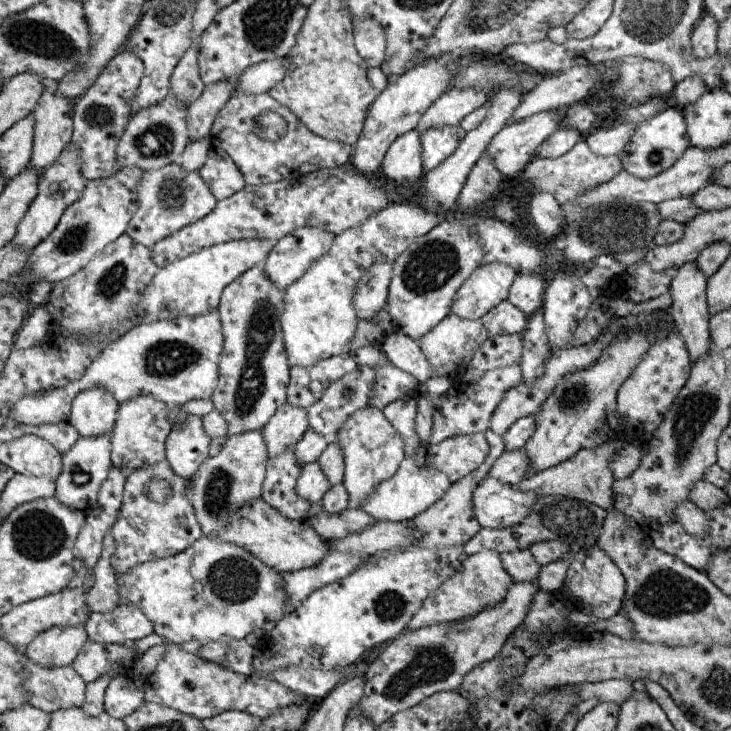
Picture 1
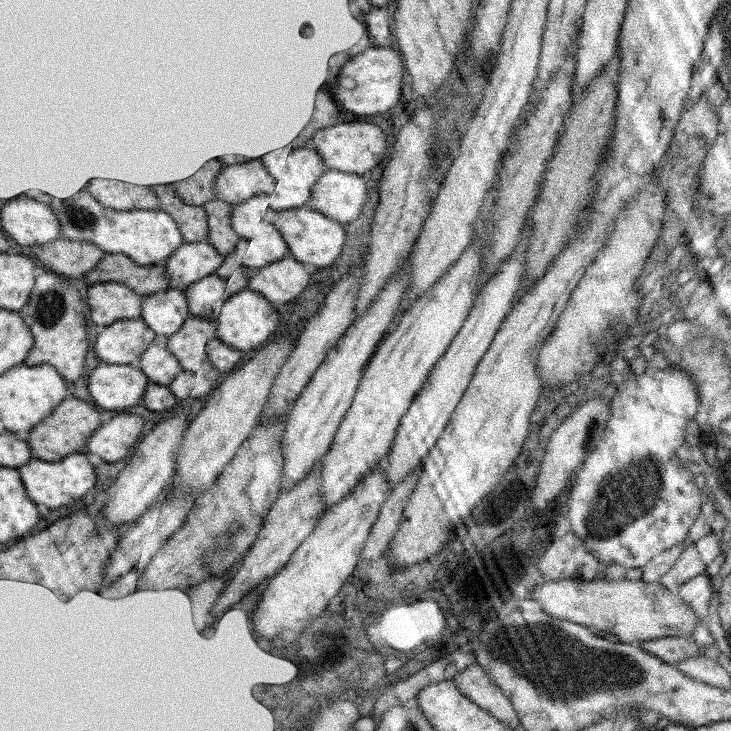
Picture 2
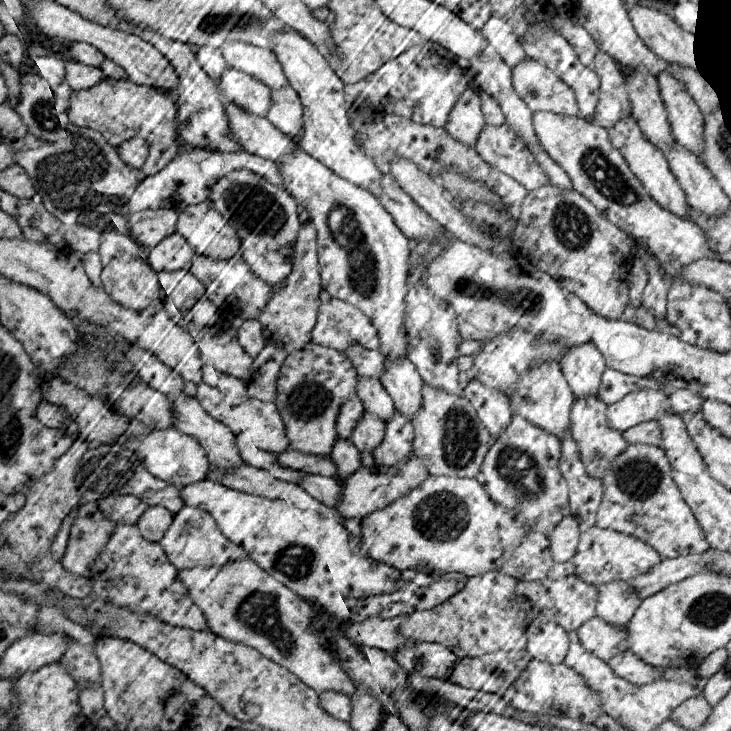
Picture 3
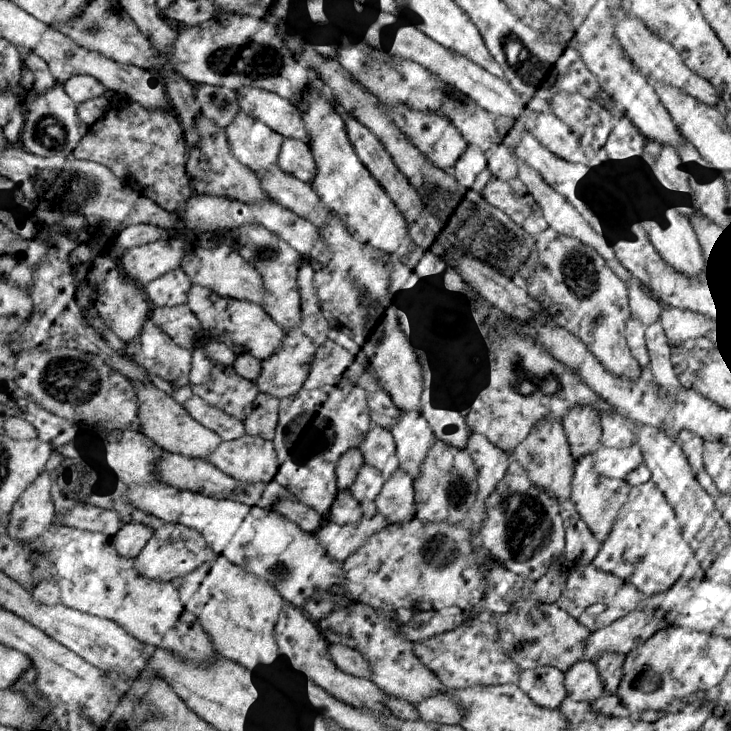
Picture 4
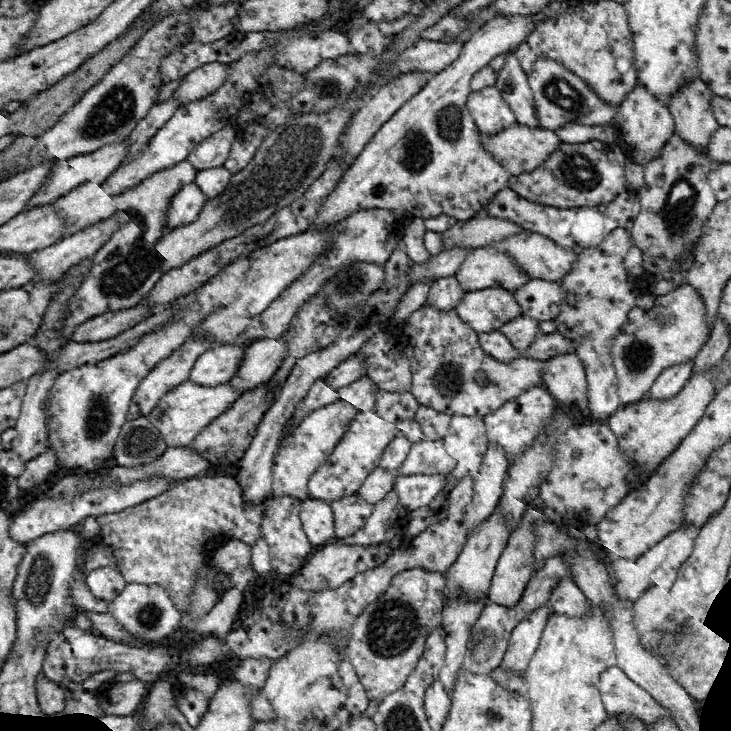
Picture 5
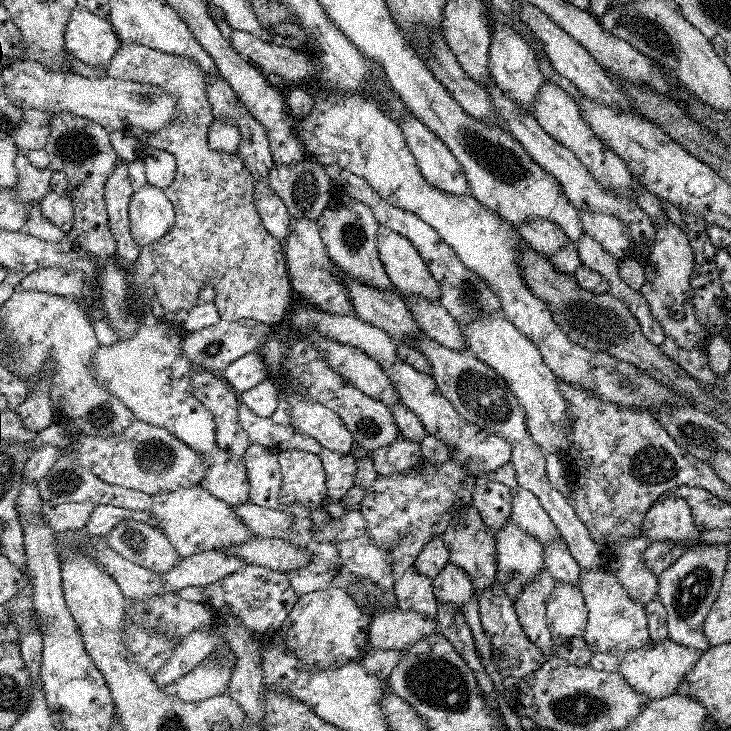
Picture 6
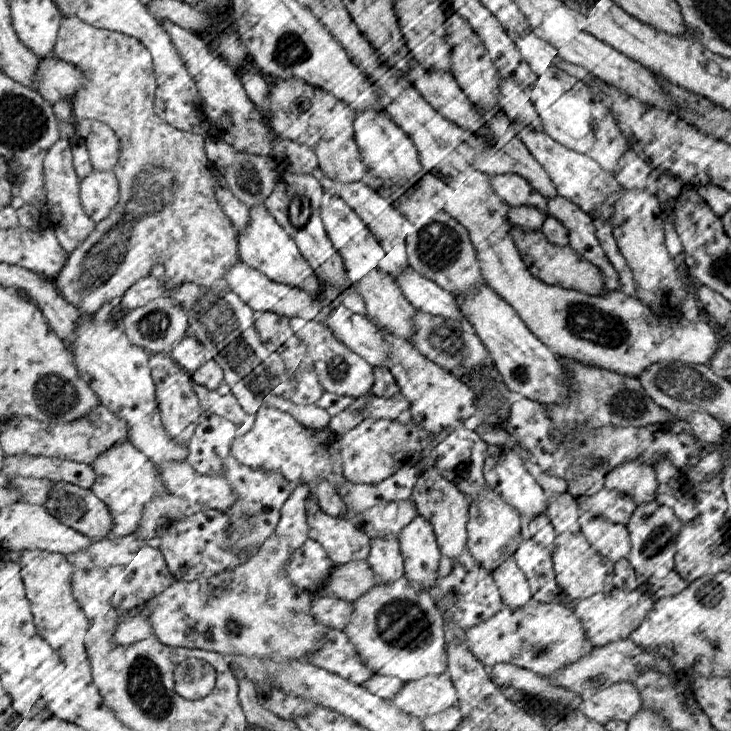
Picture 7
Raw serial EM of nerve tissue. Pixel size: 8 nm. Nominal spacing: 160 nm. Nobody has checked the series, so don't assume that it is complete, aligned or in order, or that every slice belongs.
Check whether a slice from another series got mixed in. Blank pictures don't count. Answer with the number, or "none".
2

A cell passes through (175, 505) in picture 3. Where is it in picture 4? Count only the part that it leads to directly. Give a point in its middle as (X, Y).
(77, 482)

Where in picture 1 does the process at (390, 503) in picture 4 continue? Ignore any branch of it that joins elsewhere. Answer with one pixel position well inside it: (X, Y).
(278, 491)

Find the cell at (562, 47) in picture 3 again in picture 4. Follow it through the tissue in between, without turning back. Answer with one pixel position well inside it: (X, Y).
(592, 124)

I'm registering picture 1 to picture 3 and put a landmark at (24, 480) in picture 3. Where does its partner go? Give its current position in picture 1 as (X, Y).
(664, 530)

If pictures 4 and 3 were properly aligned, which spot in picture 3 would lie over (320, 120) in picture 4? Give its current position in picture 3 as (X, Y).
(314, 84)

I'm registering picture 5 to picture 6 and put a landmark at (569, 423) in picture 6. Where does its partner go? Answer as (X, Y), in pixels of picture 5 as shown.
(390, 200)

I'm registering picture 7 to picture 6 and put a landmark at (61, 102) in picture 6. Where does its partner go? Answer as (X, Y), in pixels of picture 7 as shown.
(3, 78)

